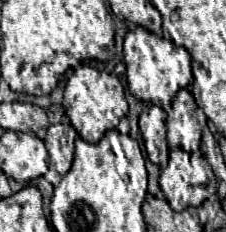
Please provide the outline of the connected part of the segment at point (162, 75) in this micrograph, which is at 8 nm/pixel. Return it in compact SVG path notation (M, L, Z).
M131 27L127 31L123 43L123 54L124 63L127 65L129 91L145 103L161 105L165 111L171 109L171 101L177 95L177 91L189 87L189 83L193 81L191 57L187 49L177 47L173 41L157 37L155 33L143 27Z

